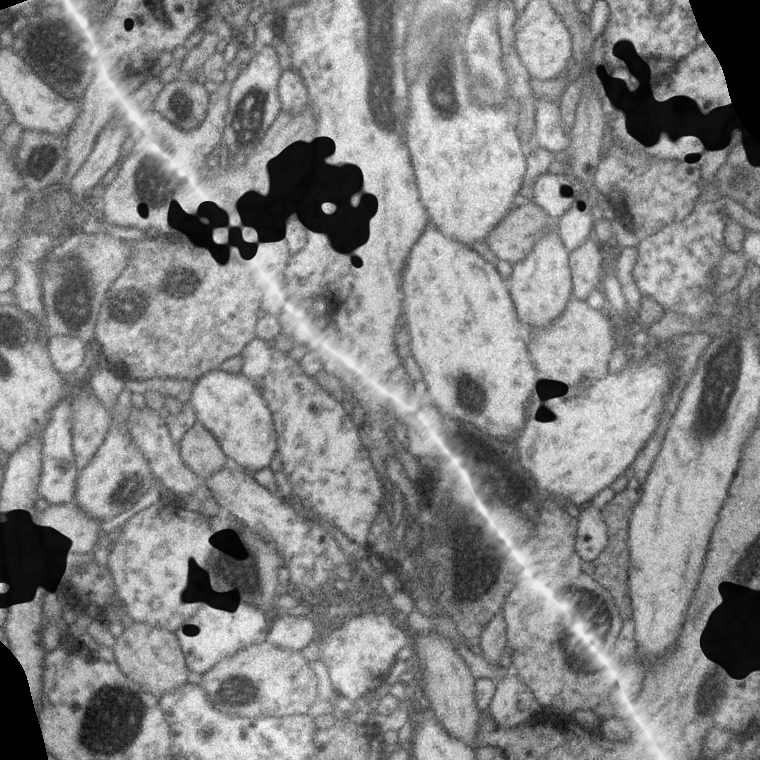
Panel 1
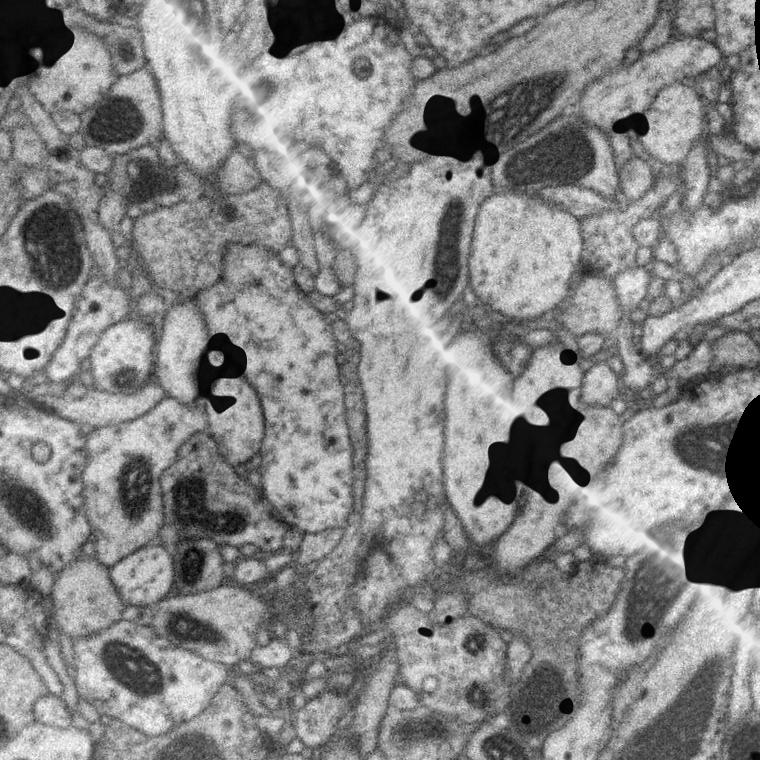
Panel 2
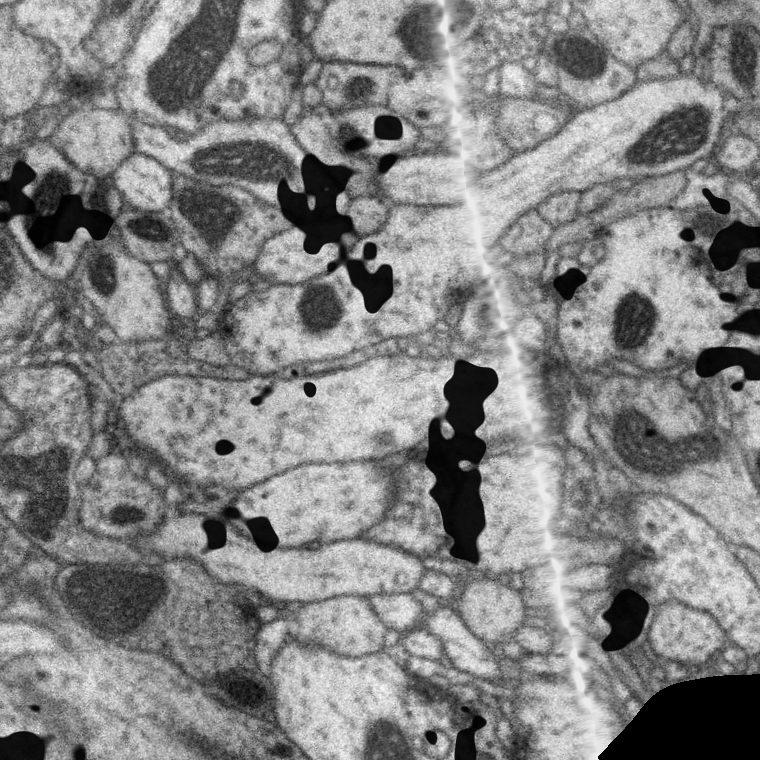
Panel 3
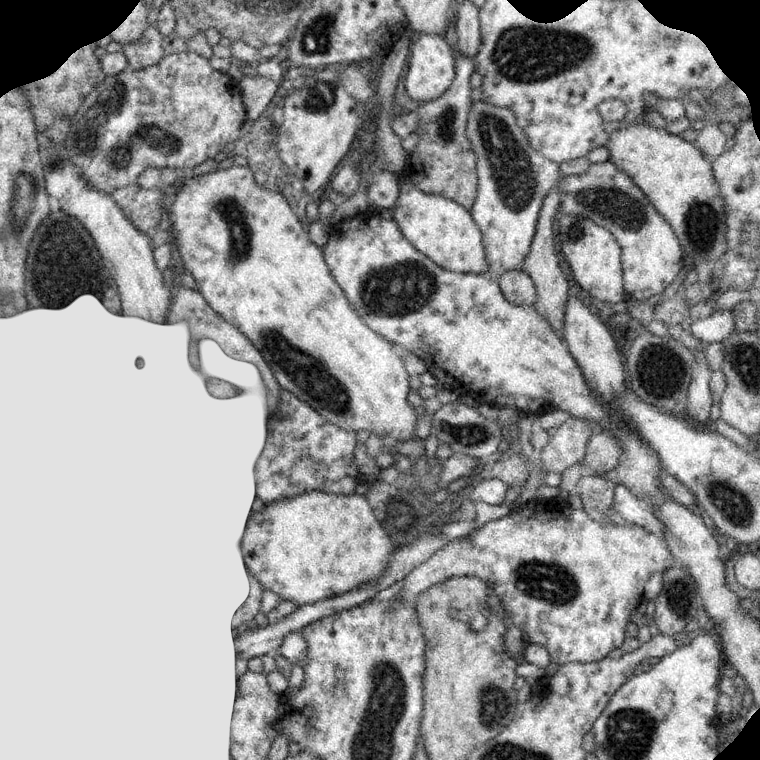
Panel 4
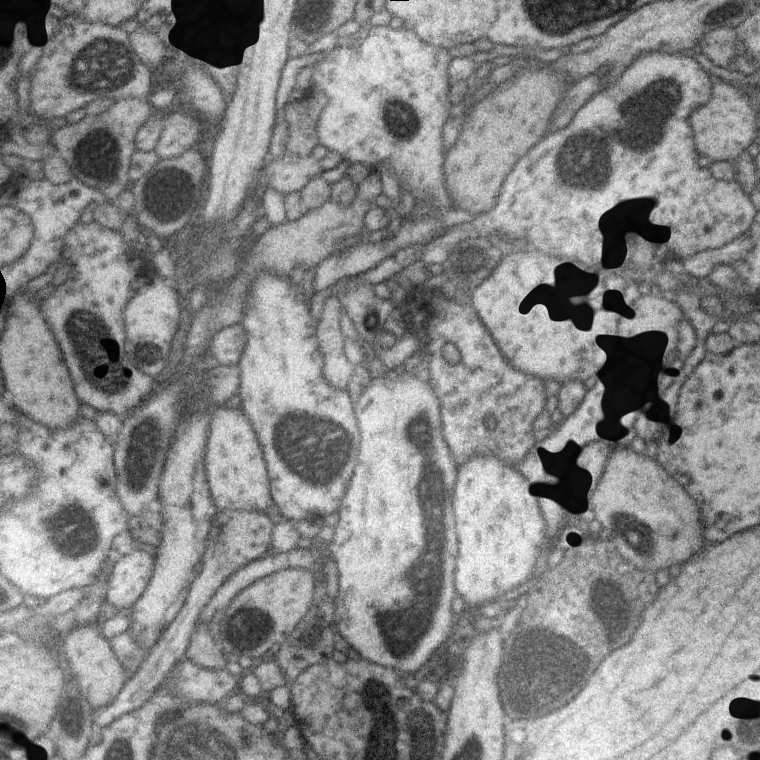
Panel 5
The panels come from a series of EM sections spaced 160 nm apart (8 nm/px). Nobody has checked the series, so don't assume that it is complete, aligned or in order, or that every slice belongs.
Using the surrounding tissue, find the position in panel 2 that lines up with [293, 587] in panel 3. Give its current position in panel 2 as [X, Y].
[568, 511]

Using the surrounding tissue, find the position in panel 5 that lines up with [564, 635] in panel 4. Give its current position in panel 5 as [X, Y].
[416, 68]

